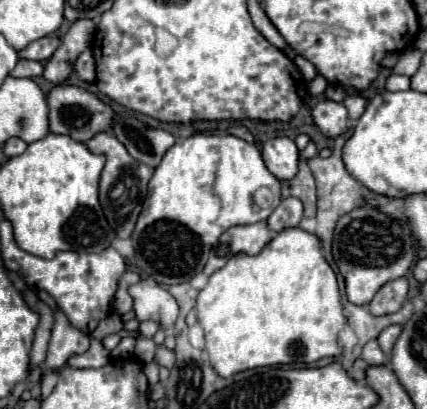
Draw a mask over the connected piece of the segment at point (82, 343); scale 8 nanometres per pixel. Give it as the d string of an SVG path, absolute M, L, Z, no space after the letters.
M56 311L54 317L56 321L52 327L50 347L44 361L44 367L48 371L60 371L72 355L82 355L90 347L90 337L74 329L62 311Z

